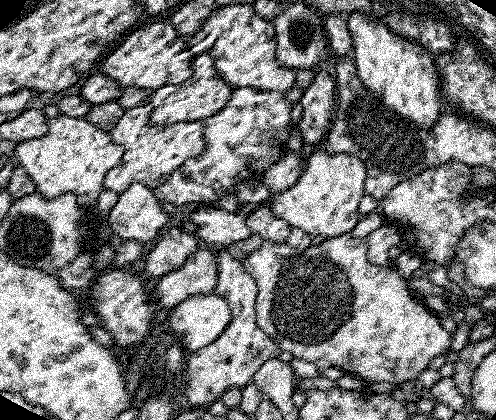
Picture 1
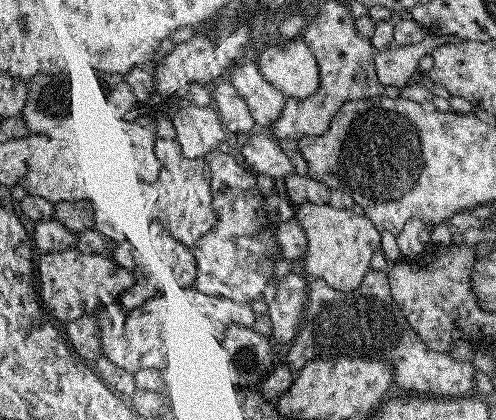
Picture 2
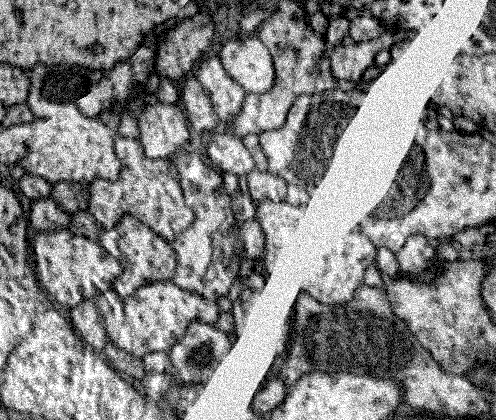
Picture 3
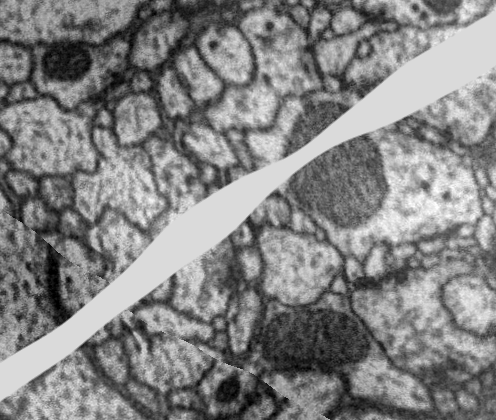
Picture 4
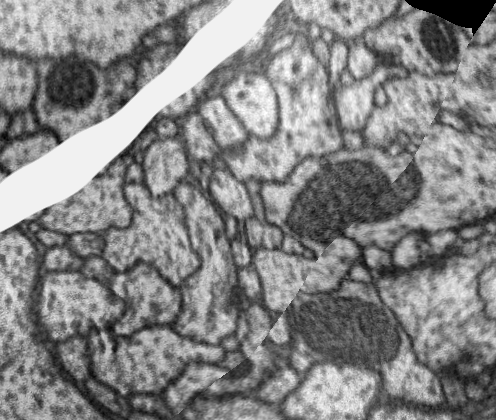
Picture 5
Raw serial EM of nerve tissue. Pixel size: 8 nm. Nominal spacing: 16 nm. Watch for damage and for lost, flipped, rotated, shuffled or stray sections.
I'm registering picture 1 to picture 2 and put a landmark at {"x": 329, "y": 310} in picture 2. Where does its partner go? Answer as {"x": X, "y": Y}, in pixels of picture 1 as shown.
{"x": 354, "y": 133}

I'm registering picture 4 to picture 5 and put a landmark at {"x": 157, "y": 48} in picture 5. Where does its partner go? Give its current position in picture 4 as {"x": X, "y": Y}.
{"x": 151, "y": 19}

